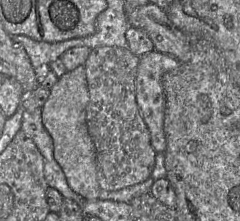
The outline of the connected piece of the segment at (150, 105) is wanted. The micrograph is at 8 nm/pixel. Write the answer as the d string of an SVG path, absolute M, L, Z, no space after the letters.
M156 50L140 56L135 83L136 102L150 132L151 145L157 153L164 153L166 149L162 77L180 64L176 58Z

